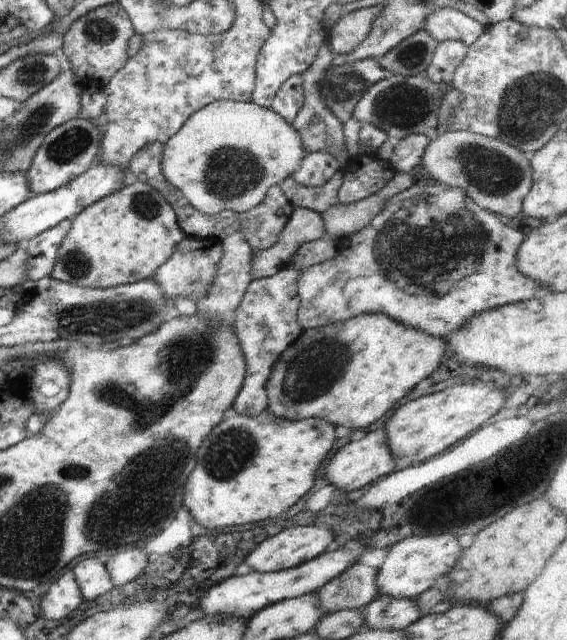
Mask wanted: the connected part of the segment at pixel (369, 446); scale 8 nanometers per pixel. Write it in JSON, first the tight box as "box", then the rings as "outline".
{"box":[324,427,395,491],"outline":[[[376,427],[358,441],[346,440],[340,443],[337,452],[328,462],[324,479],[336,489],[344,491],[356,491],[374,483],[376,479],[390,475],[395,470],[395,461],[387,443],[385,429]]]}

